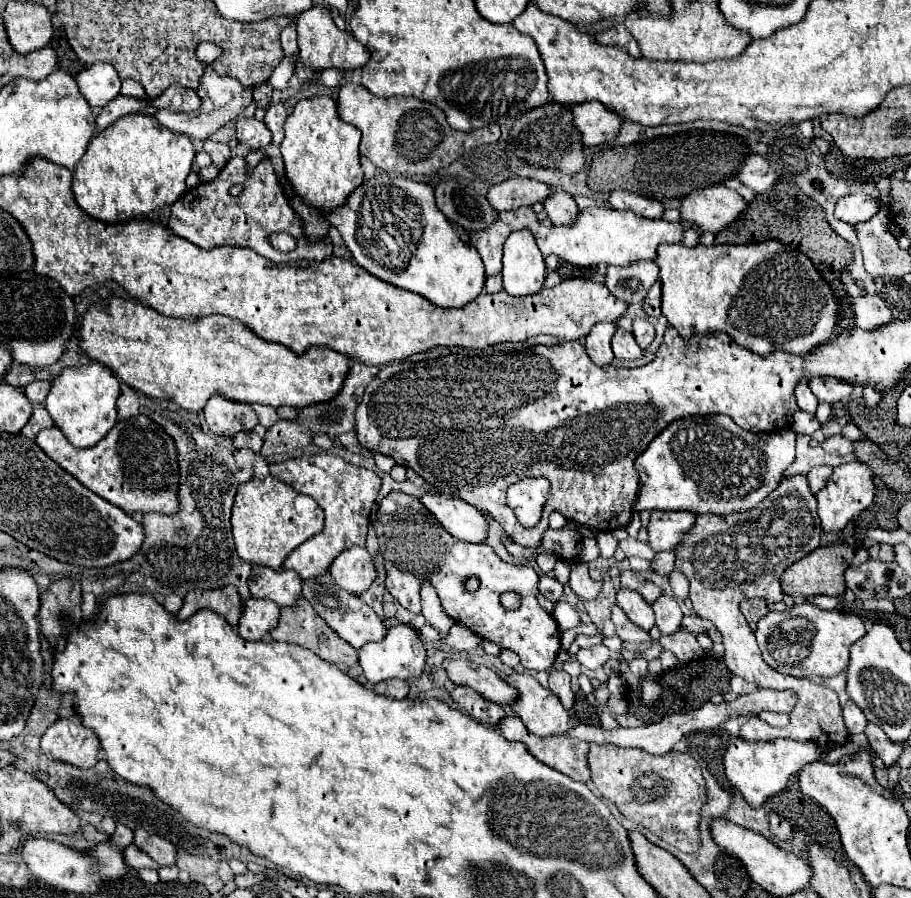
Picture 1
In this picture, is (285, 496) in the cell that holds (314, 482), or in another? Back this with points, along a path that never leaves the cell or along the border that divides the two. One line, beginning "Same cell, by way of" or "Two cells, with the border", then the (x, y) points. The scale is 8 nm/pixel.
Two cells, with the border (270, 475), (277, 477), (280, 481), (284, 481), (284, 483), (293, 487), (298, 493), (312, 497), (323, 509), (325, 521)

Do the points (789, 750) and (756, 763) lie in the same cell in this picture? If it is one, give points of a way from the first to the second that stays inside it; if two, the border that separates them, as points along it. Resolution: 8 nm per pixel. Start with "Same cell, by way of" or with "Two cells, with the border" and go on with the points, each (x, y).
Same cell, by way of (768, 768)

